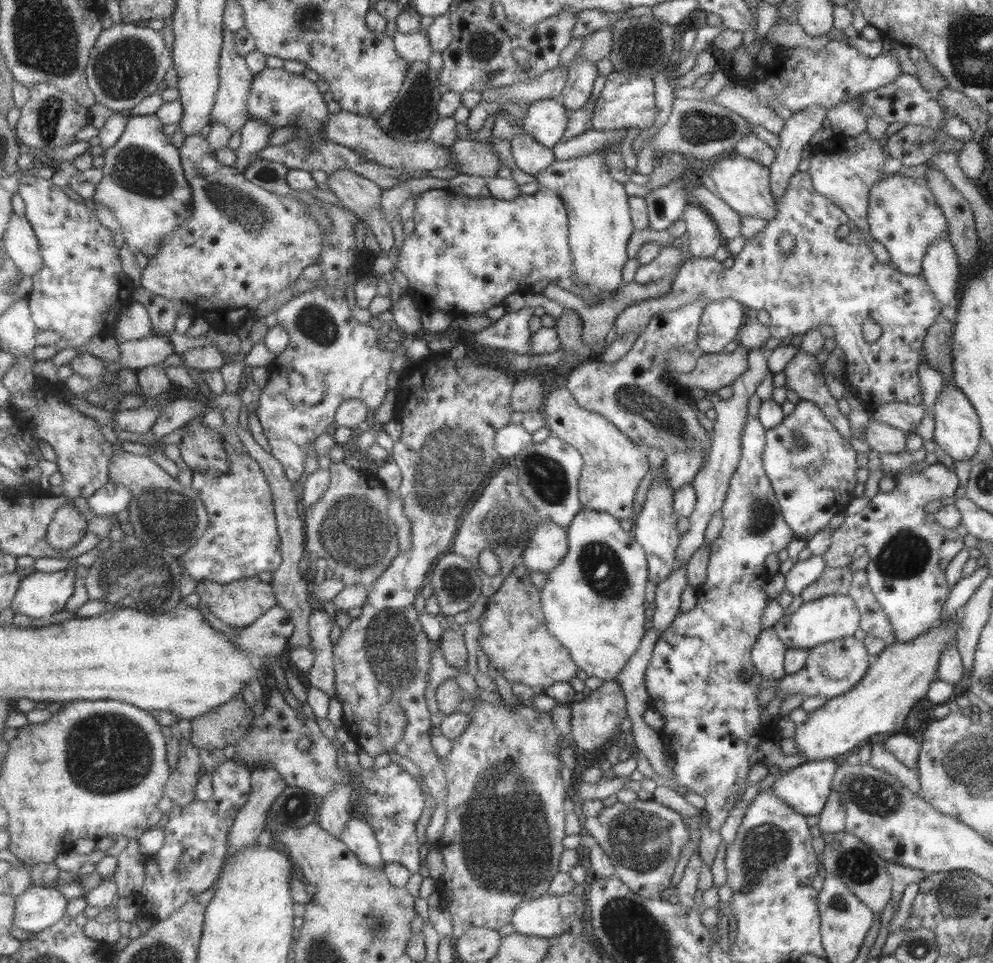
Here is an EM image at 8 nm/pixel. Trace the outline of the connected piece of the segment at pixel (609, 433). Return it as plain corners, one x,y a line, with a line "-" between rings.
567,388
555,390
555,392
547,398
547,404
545,402
545,408
542,408
541,411
546,416
548,428
559,438
572,444
581,452
580,499
583,508
606,512
611,516
616,516
619,520
631,520
633,512
633,493
639,481
649,470
646,447
633,444
616,425
611,421
605,420
604,416
581,408
581,406
577,404
577,400
573,398
573,394
571,394

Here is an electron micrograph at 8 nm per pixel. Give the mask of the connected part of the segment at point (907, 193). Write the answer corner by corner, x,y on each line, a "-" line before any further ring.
895,173
877,181
869,191
866,219
873,240
882,244
888,252
888,262
906,275
919,274
921,257
927,247
935,239
948,234
945,217
924,177
905,177

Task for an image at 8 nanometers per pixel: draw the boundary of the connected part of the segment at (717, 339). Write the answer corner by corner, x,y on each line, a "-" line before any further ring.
730,298
717,299
704,306
697,329
697,348
699,353
723,351
723,348
733,340
736,340
739,330
743,327
743,322
747,316
743,316
745,307
736,300

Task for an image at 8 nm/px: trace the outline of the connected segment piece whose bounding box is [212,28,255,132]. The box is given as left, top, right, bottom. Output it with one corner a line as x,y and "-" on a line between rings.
224,30
224,47
220,56
220,91
216,98
213,121
227,124
235,132
241,131
249,120
248,98
255,75
246,56
237,52
235,33

